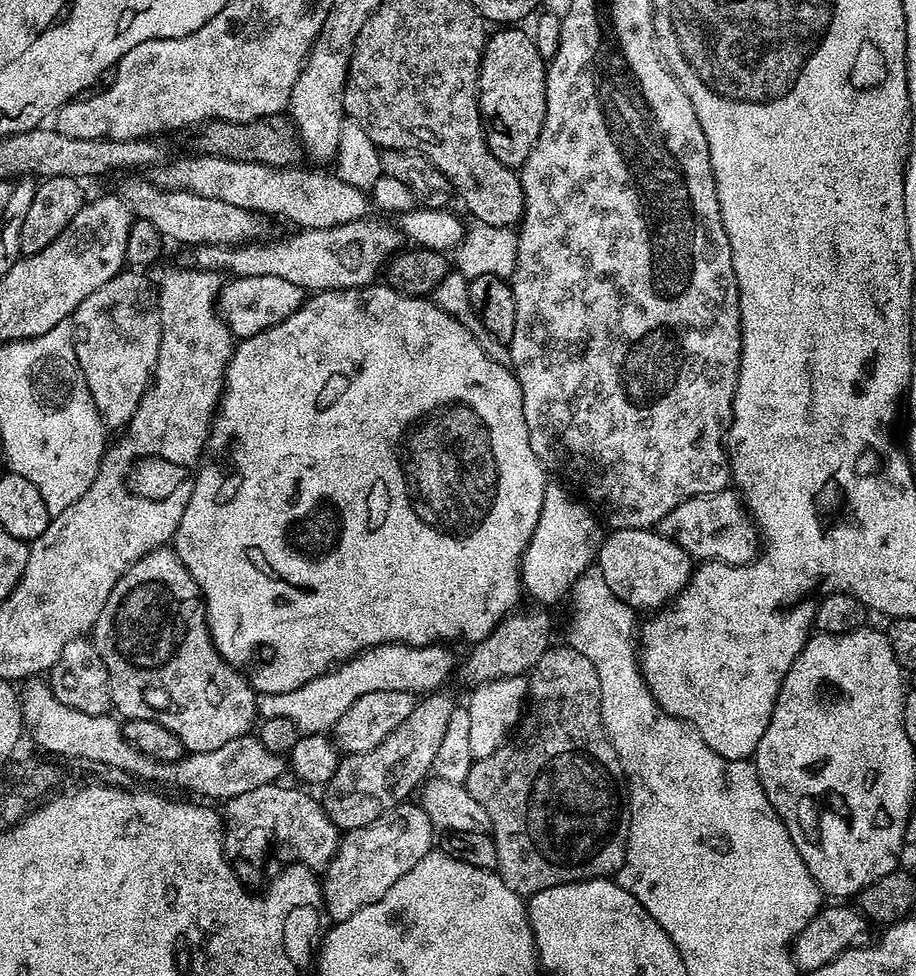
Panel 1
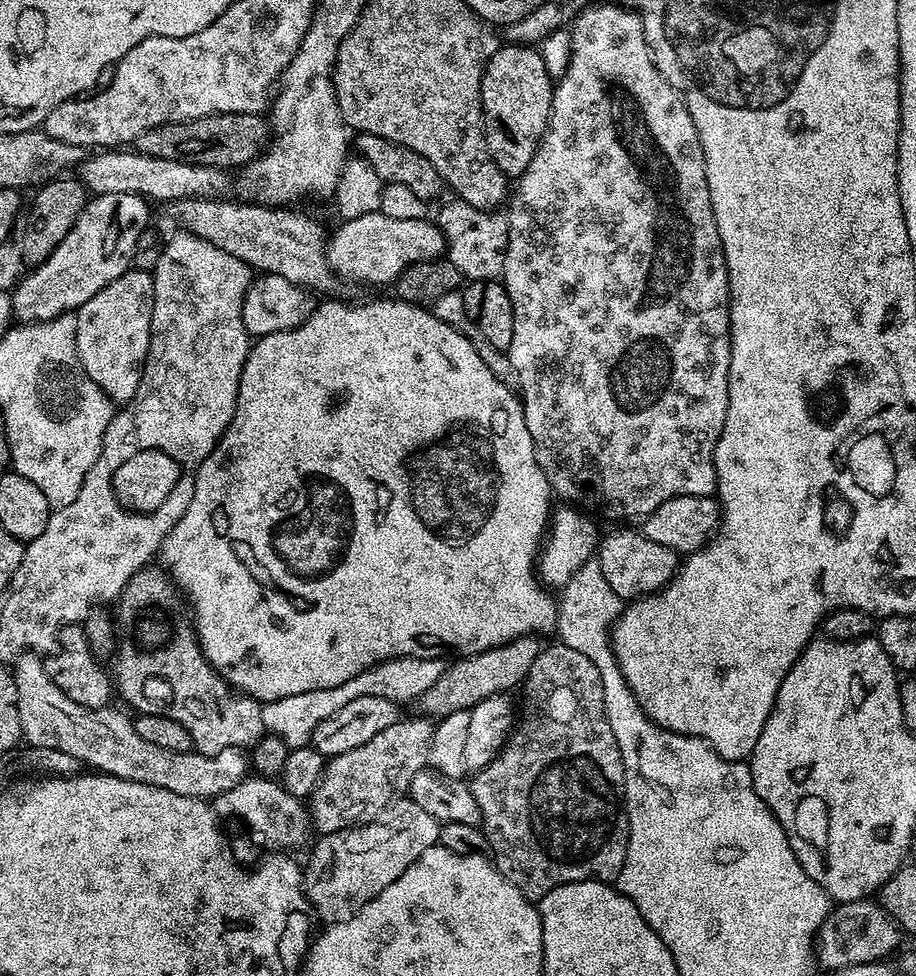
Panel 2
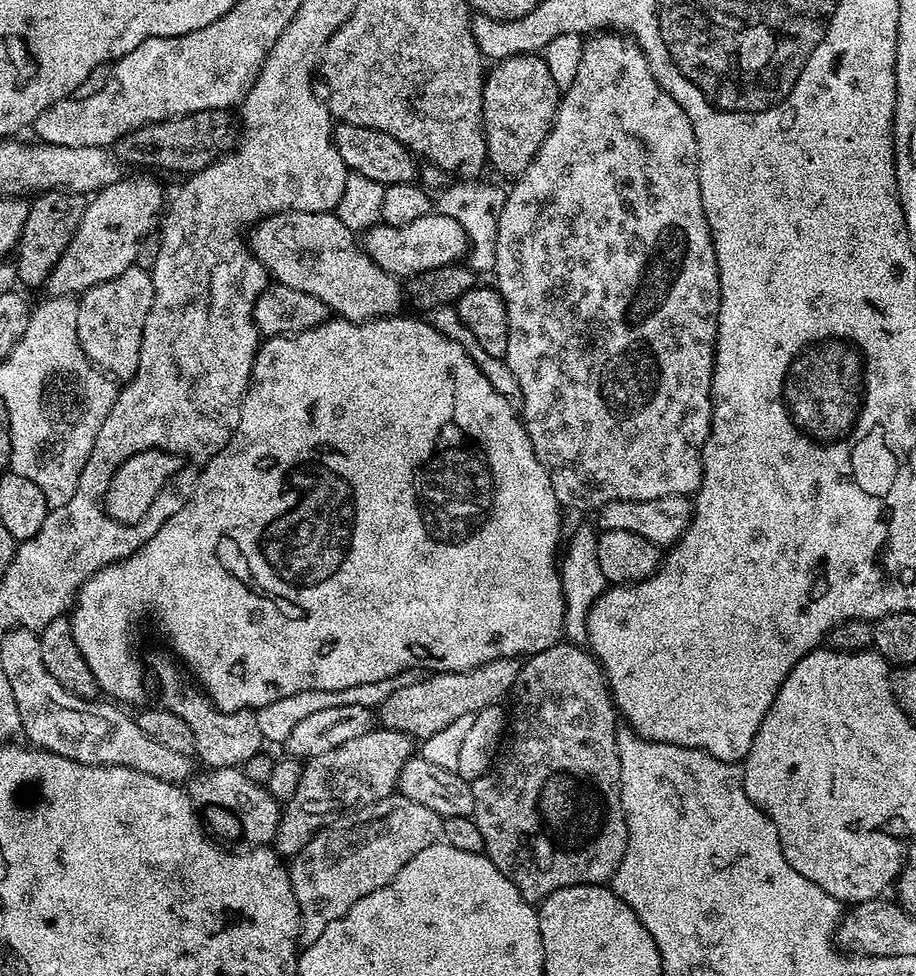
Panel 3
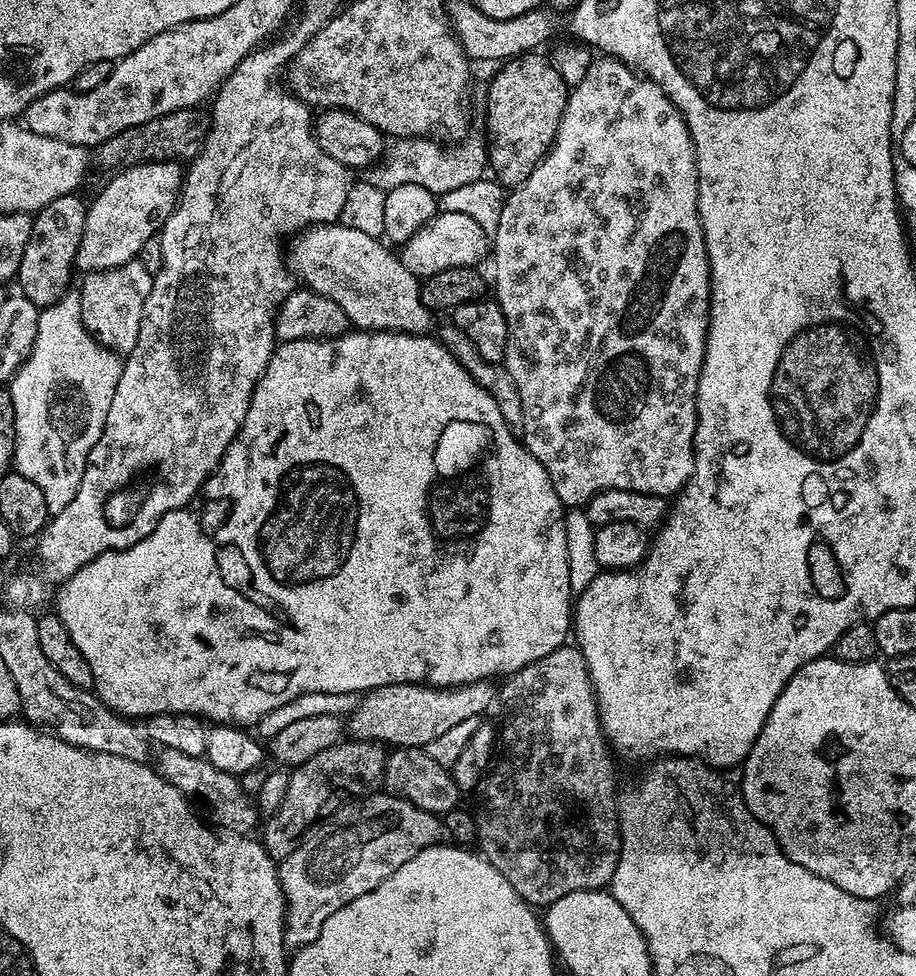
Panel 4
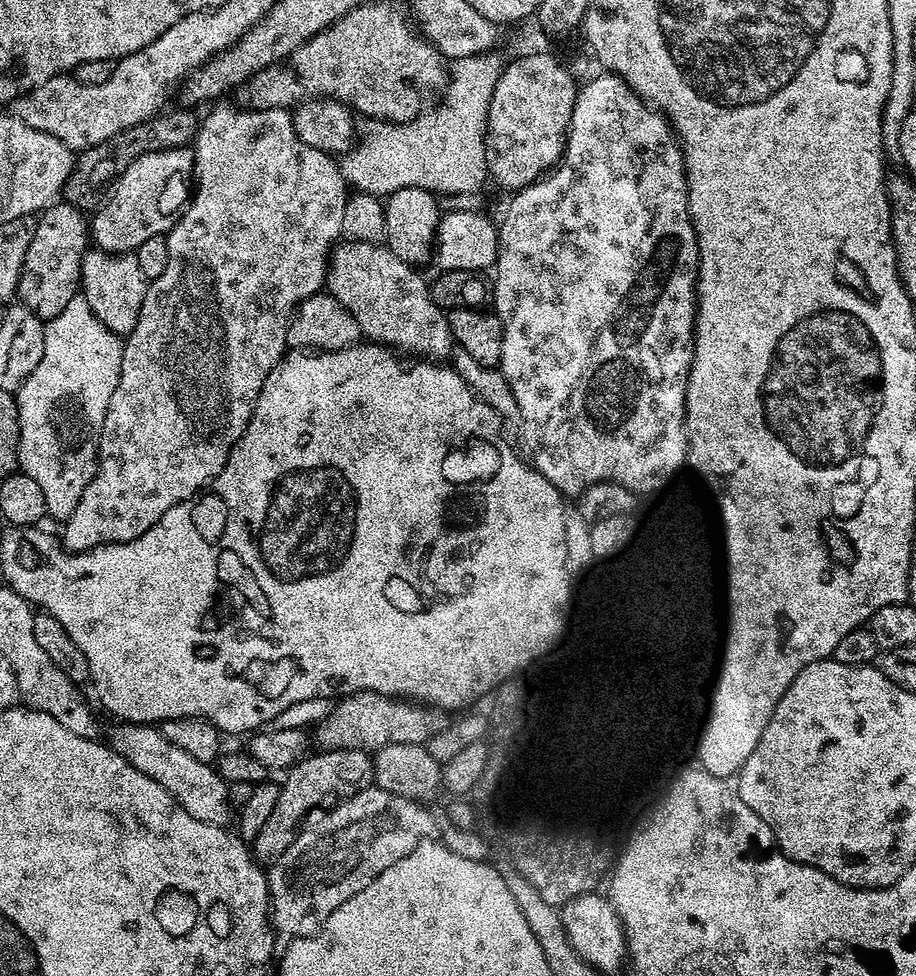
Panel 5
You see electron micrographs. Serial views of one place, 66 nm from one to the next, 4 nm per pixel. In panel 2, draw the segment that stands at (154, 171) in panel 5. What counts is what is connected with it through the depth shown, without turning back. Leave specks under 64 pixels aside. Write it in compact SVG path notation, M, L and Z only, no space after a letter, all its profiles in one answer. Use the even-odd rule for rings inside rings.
M138 194L92 196L82 214L78 214L78 222L74 222L70 234L58 242L58 250L35 265L11 289L13 317L20 322L39 322L53 320L64 312L75 313L77 308L90 302L102 286L129 271L134 246L138 246L138 238L150 228L148 207L149 201Z

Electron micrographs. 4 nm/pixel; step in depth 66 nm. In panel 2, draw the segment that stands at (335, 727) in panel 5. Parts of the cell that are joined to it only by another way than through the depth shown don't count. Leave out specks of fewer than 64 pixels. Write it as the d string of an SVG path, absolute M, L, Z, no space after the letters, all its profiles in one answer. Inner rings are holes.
M535 635L519 636L516 640L506 642L502 646L494 646L485 652L473 656L456 658L453 664L445 667L442 678L430 686L430 690L420 695L419 711L428 718L439 718L446 714L454 714L454 710L468 710L482 698L490 698L495 692L511 693L511 688L519 689L523 685L526 674L530 674L530 666L534 666L534 658L538 658L542 647Z

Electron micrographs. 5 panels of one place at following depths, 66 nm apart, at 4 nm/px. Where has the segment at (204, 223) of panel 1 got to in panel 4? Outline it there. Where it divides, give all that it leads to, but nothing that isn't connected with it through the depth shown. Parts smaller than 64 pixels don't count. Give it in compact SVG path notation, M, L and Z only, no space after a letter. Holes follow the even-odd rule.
M337 222L306 228L292 242L293 244L289 248L287 245L286 248L286 263L293 277L303 287L311 288L313 292L338 302L349 325L369 332L409 332L415 336L423 336L433 331L434 313L422 302L421 281L414 274L410 274L406 266L402 266L399 255L383 239Z

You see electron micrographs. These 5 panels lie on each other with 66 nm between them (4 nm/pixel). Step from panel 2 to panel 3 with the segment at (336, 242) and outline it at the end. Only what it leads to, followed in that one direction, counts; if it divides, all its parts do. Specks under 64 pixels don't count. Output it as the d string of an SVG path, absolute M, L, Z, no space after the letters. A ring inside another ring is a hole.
M439 214L414 218L401 228L380 222L363 233L362 247L376 265L397 278L411 278L438 266L463 261L470 249L466 230L454 218Z

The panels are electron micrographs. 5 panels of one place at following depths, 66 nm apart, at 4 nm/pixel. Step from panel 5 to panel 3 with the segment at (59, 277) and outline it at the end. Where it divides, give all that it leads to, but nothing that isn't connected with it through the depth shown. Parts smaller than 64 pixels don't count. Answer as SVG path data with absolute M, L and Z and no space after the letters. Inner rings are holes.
M63 190L41 192L29 203L26 226L22 226L20 243L14 253L16 279L21 285L40 289L47 285L54 266L58 266L58 260L70 246L73 234L80 227L85 207L86 200L81 193Z

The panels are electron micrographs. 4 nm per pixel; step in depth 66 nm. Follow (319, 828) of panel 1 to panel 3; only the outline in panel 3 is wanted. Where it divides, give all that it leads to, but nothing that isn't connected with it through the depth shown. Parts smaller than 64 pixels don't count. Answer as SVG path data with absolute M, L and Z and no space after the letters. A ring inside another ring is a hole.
M217 768L207 773L209 776L193 775L186 791L197 806L221 808L236 819L240 832L252 846L268 846L275 841L282 813L281 801L268 793L267 787L255 784L240 768Z

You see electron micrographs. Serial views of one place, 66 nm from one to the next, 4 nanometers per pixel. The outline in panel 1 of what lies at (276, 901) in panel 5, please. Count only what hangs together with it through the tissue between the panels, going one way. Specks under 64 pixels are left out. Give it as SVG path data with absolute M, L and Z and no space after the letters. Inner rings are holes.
M405 802L394 806L386 814L379 816L374 822L370 822L361 828L353 828L345 831L340 837L340 844L336 853L332 855L332 861L322 872L322 908L325 913L332 915L333 921L350 918L350 914L358 914L362 906L370 906L370 902L378 902L406 870L412 869L426 853L434 848L434 827L419 803Z

